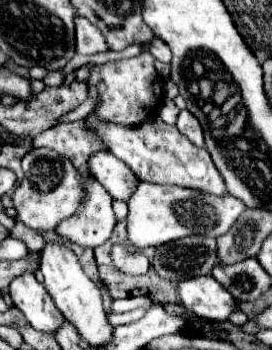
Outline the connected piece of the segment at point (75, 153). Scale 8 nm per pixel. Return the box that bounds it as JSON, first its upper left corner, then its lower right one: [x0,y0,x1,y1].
[34,122,106,174]

